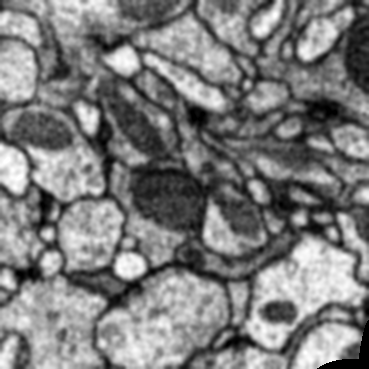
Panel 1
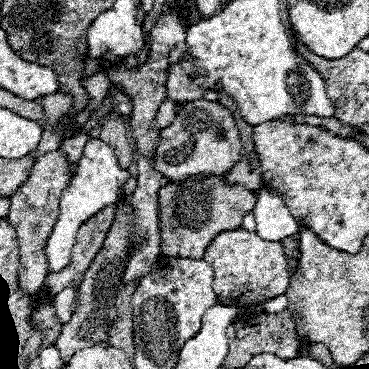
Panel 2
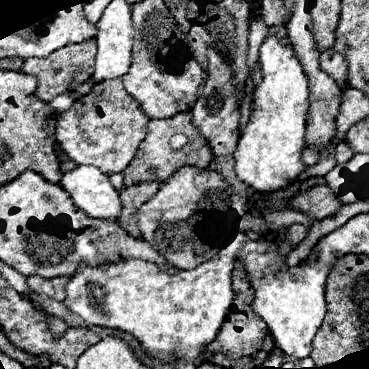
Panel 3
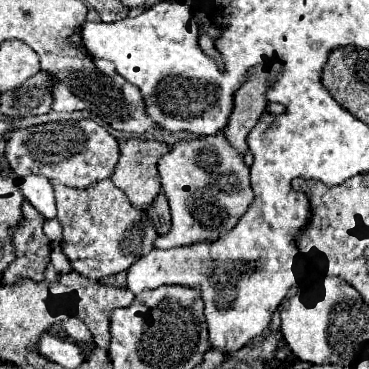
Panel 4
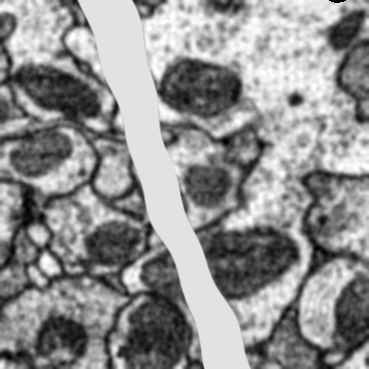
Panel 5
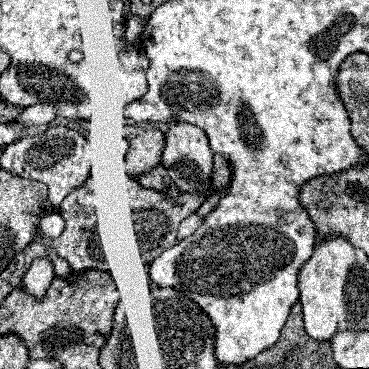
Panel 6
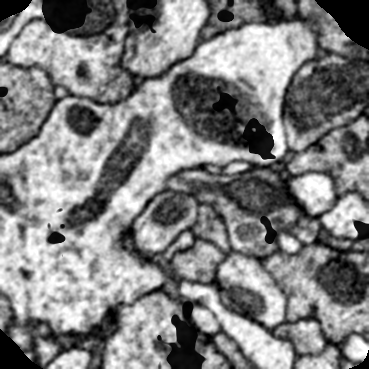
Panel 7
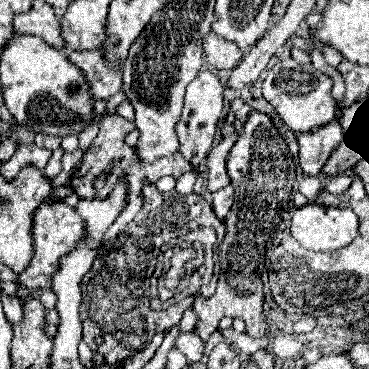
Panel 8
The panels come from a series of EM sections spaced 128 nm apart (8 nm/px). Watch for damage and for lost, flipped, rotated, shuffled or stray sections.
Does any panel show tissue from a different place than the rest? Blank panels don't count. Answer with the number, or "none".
8

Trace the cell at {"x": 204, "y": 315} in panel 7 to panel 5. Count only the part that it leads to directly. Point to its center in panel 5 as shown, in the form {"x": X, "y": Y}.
{"x": 3, "y": 130}

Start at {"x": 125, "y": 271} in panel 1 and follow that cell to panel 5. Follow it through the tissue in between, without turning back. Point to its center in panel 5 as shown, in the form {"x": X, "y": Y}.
{"x": 270, "y": 59}

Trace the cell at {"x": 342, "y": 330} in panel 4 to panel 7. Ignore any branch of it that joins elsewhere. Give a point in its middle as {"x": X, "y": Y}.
{"x": 166, "y": 19}

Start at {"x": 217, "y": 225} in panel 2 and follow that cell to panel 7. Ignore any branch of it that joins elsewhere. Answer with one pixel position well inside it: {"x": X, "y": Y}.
{"x": 197, "y": 264}

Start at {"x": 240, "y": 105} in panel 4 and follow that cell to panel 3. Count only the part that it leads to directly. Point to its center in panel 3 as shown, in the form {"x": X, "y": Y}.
{"x": 321, "y": 203}

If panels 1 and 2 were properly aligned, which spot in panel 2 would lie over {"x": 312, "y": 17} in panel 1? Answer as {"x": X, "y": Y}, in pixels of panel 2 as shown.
{"x": 0, "y": 84}

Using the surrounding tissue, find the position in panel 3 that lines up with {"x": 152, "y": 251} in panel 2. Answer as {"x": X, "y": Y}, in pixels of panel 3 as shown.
{"x": 195, "y": 111}

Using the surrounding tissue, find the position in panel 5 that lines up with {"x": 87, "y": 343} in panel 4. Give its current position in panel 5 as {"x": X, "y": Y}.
{"x": 80, "y": 345}

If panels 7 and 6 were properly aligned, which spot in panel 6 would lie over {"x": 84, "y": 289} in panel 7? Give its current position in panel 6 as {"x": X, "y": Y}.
{"x": 188, "y": 38}

